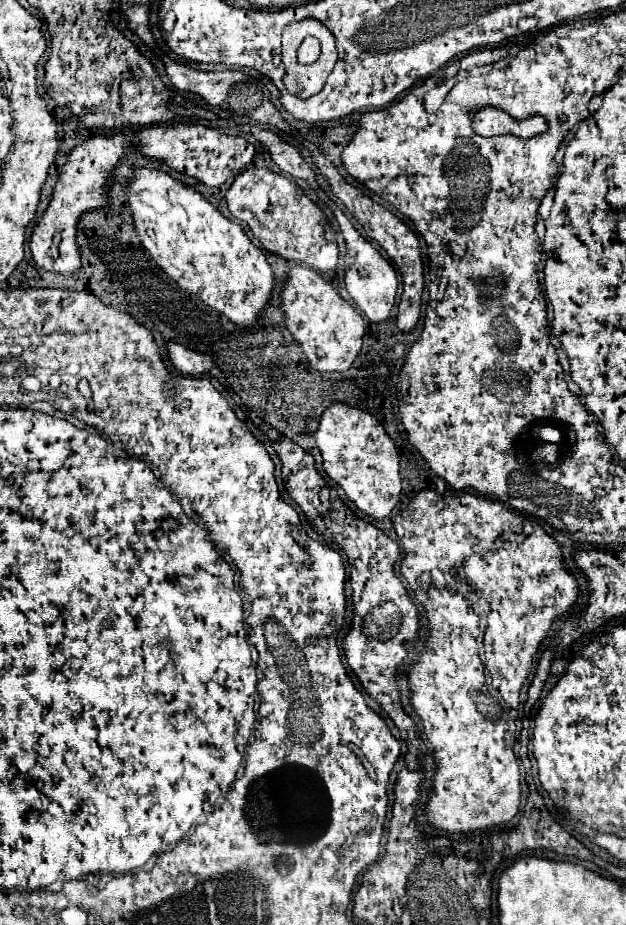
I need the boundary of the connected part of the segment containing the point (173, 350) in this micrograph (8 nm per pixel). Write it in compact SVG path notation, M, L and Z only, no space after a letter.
M169 343L169 361L177 371L187 375L207 373L213 367L213 359L209 355L197 355L179 343Z

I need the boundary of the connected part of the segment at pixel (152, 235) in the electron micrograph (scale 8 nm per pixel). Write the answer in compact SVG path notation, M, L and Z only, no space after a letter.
M135 169L135 177L129 185L129 211L133 215L137 235L141 235L141 245L181 289L199 295L201 301L227 315L237 325L251 327L255 321L259 321L263 307L269 303L275 279L263 251L249 241L241 225L225 219L195 189L155 169Z

